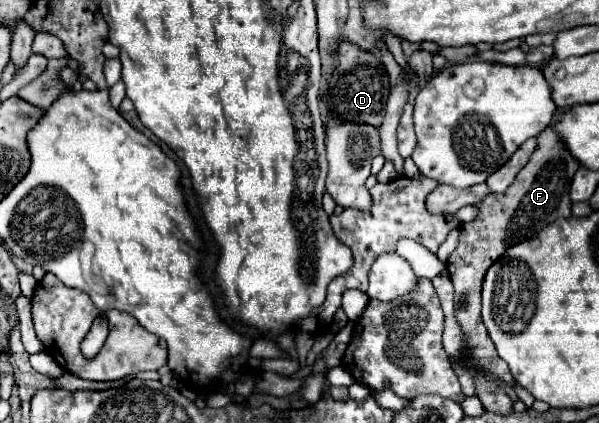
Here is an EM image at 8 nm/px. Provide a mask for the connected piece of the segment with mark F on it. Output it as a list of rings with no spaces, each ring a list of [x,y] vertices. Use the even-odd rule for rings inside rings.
[[[553,123],[537,135],[537,147],[529,157],[527,165],[517,173],[515,181],[509,185],[505,193],[487,195],[481,203],[477,203],[479,215],[461,225],[459,229],[459,245],[453,255],[447,259],[447,271],[455,285],[455,319],[465,335],[463,359],[455,361],[455,373],[461,381],[463,393],[471,397],[475,393],[475,377],[479,373],[495,375],[509,385],[513,385],[513,375],[501,357],[495,355],[493,341],[489,339],[485,325],[481,321],[481,285],[489,267],[513,245],[523,243],[535,233],[539,233],[549,223],[565,217],[571,217],[571,199],[569,199],[569,183],[577,171],[579,163],[565,151],[565,145],[559,137],[553,135]]]

